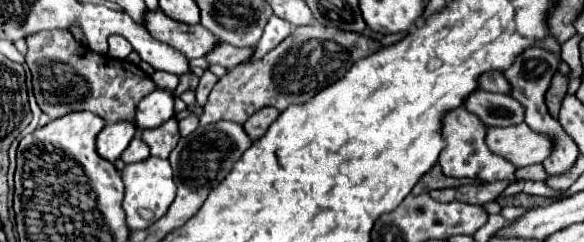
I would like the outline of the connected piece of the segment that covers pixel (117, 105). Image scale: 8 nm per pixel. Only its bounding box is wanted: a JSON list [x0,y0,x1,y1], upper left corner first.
[25,30,157,123]

